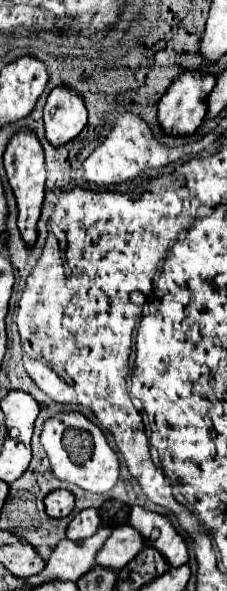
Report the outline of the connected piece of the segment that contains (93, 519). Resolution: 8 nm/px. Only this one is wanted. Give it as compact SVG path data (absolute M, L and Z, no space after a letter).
M87 508L83 512L79 512L69 528L67 528L67 538L73 540L73 542L79 542L79 540L85 540L89 536L93 536L97 530L99 530L99 514L95 508Z

